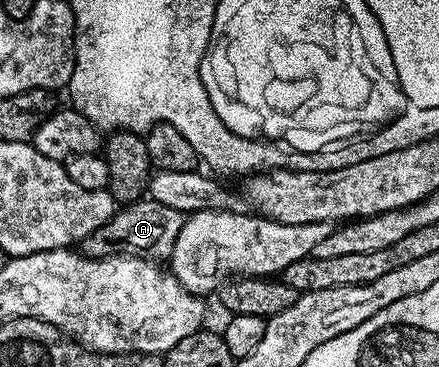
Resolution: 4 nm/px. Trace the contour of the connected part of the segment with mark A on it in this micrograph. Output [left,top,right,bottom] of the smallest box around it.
[81,198,184,262]

